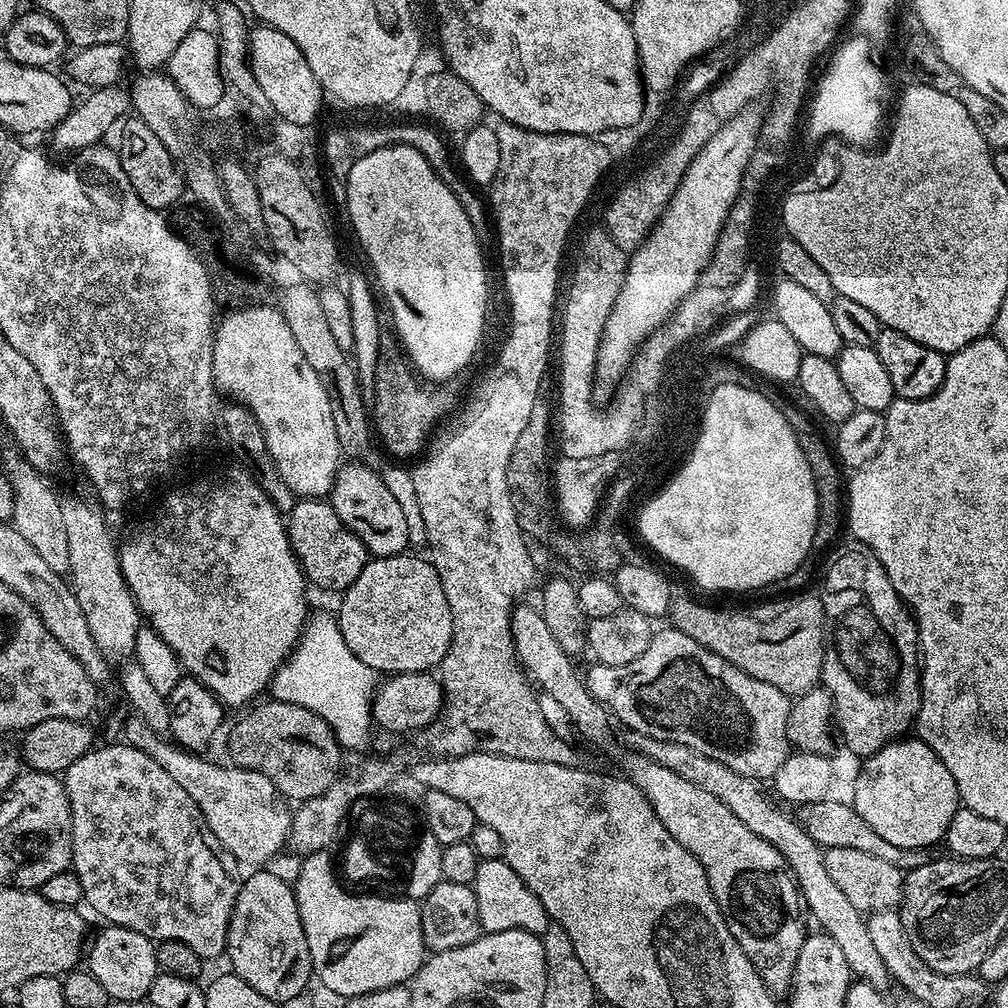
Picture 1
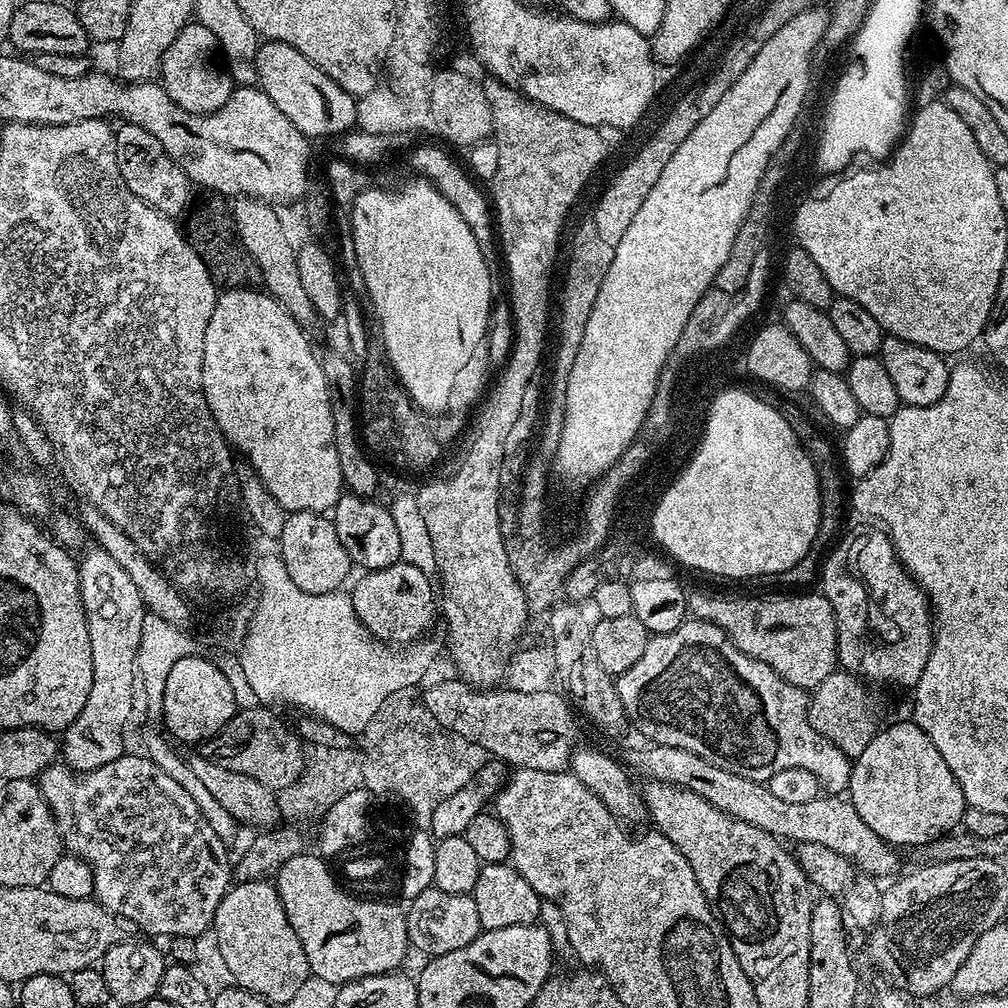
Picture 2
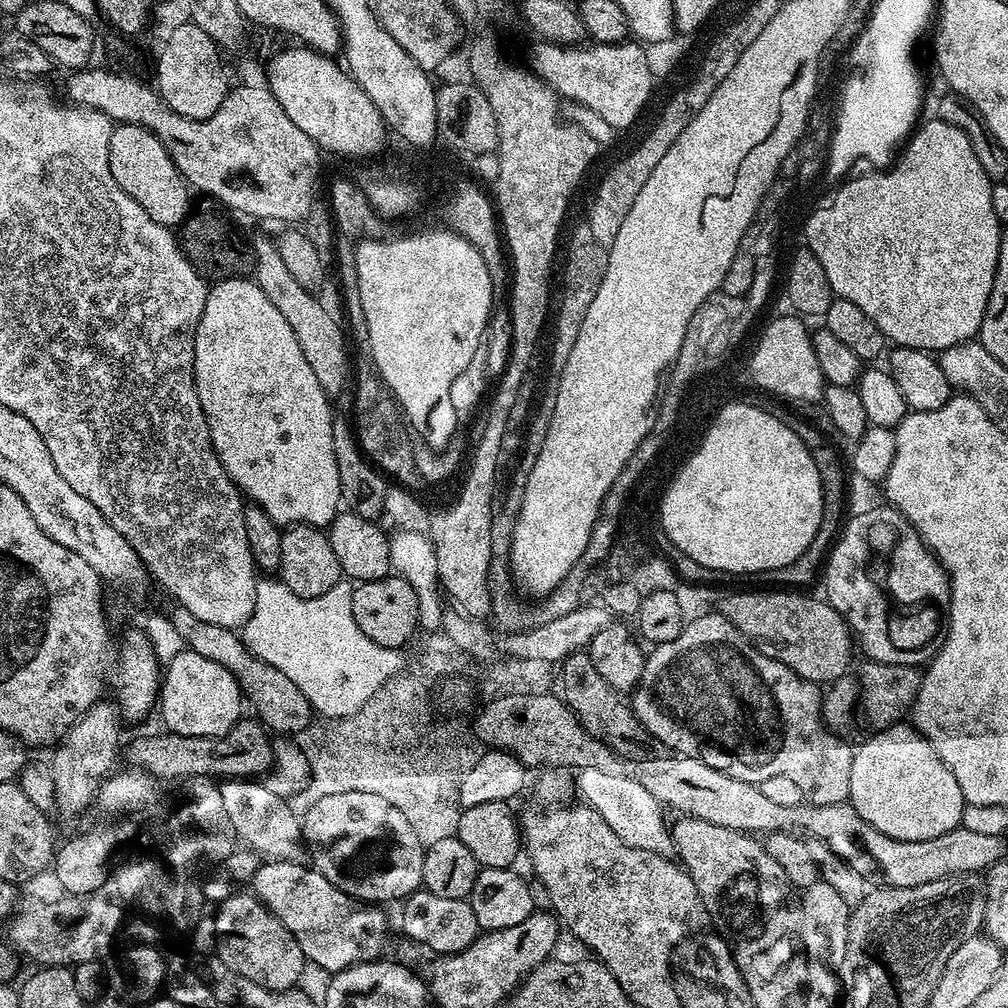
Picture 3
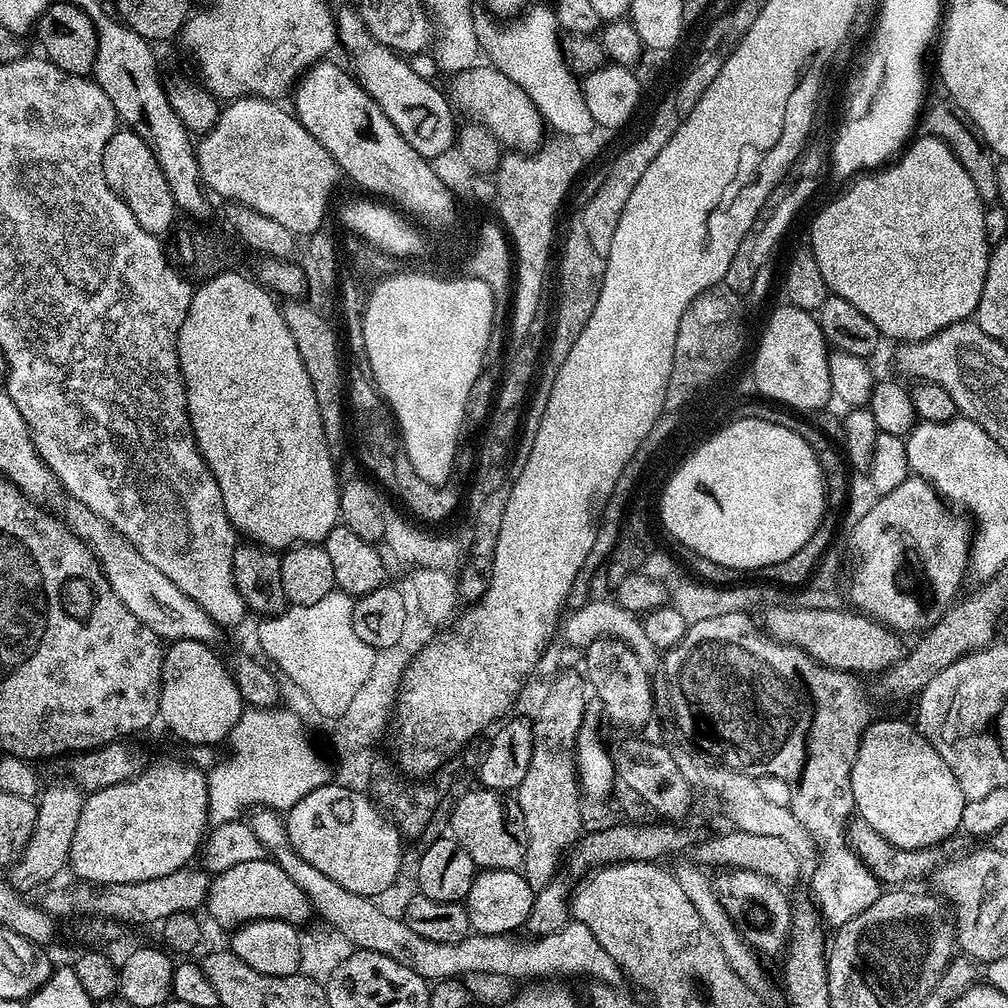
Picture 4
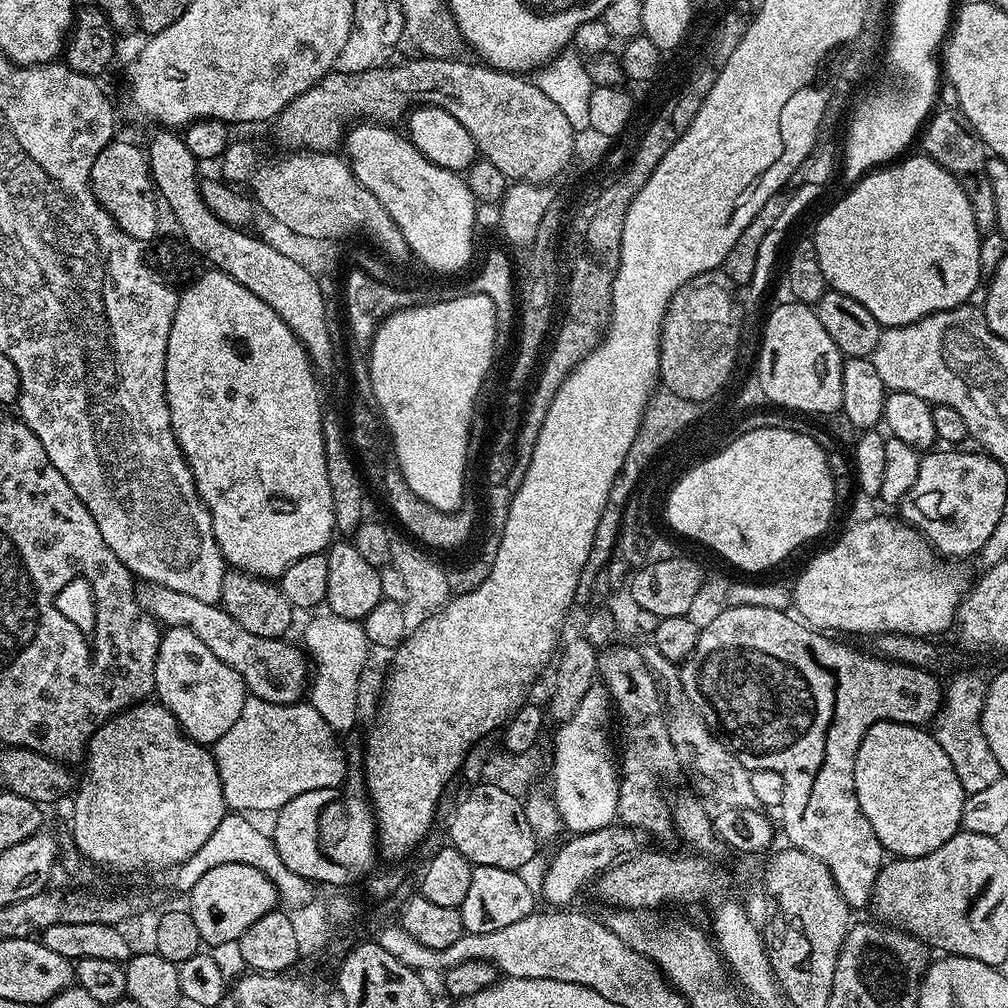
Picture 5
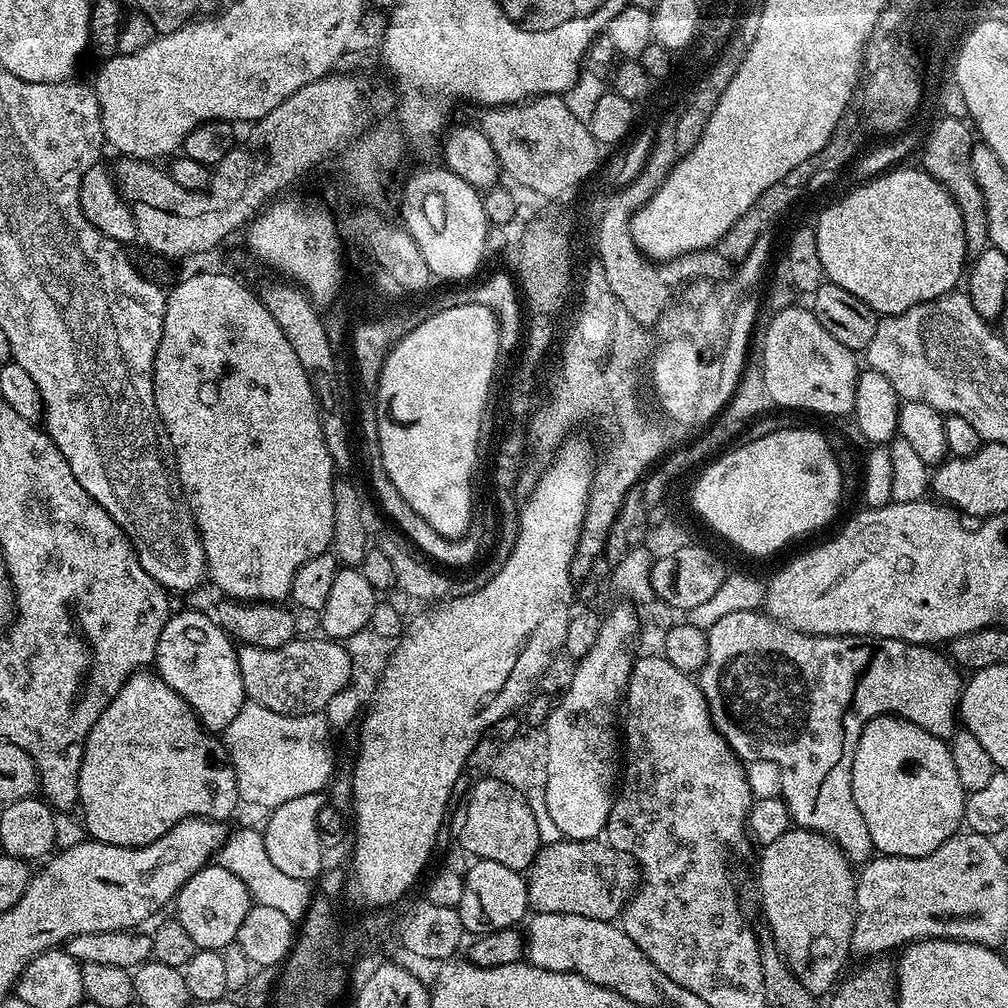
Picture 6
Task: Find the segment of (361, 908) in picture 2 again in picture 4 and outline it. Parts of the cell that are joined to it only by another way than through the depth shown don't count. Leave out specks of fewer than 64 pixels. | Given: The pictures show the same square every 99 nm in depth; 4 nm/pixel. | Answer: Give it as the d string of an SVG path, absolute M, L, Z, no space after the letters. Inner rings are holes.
M263 858L238 862L225 872L217 873L208 887L206 912L212 915L214 923L232 930L252 920L284 920L288 924L303 926L314 909L306 894L302 894L302 890L286 875L286 870L282 870L275 860Z

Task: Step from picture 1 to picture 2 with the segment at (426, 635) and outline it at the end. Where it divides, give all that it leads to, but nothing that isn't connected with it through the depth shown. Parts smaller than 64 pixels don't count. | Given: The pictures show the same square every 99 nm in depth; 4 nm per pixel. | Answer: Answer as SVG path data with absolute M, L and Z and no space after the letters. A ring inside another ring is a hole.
M401 562L373 572L365 571L361 576L364 577L350 588L350 595L357 618L373 638L403 646L421 639L429 631L432 619L438 616L438 600L432 597L434 584L428 574Z

